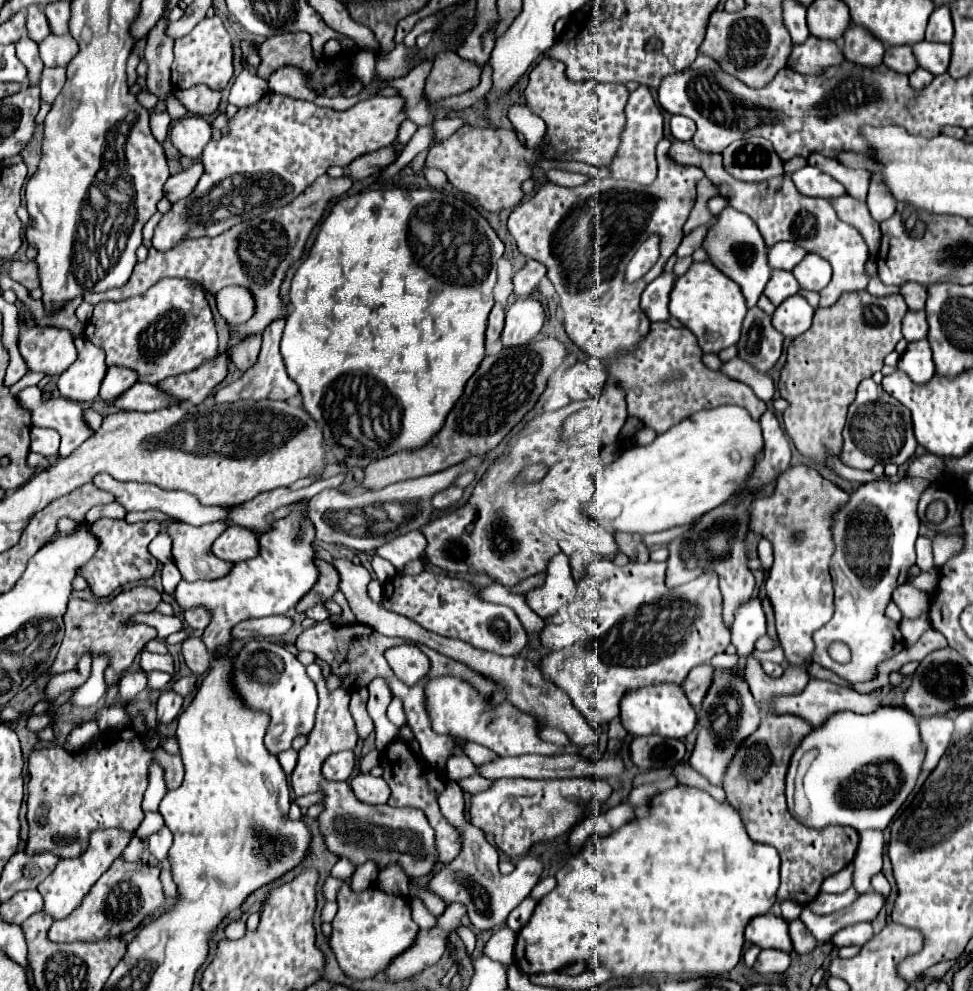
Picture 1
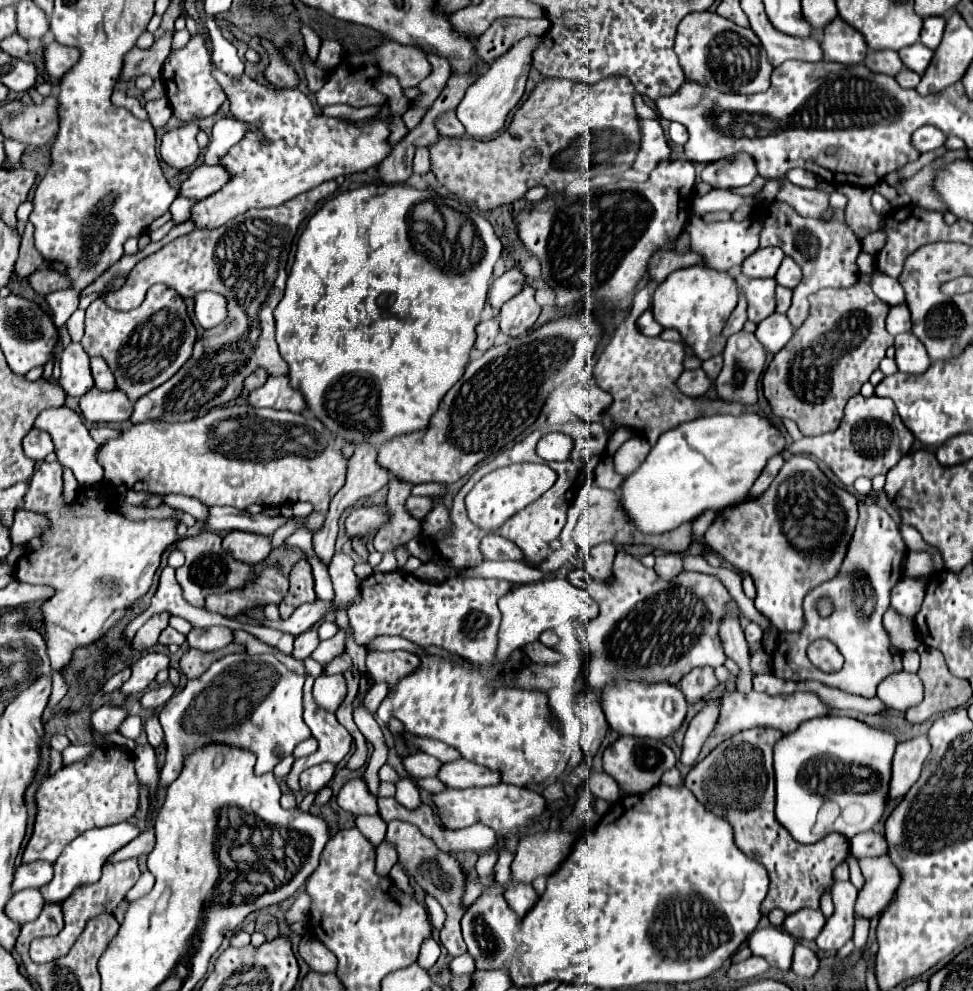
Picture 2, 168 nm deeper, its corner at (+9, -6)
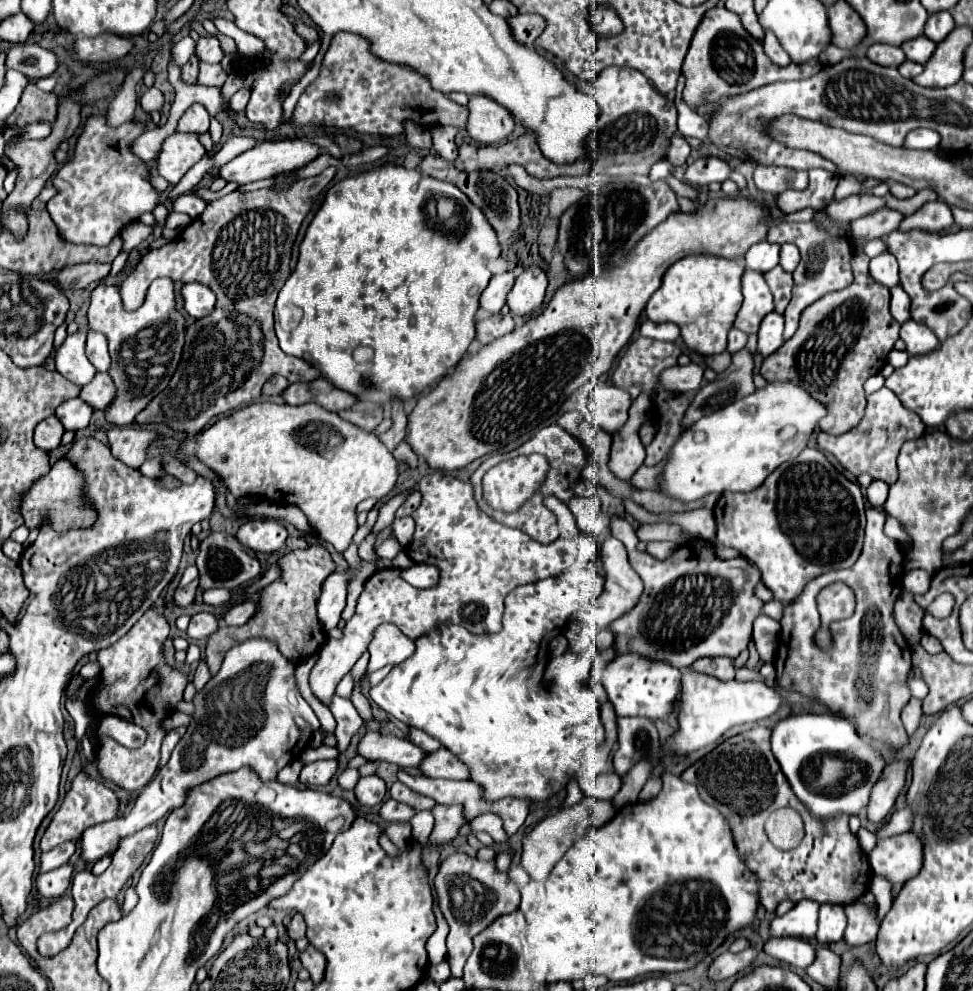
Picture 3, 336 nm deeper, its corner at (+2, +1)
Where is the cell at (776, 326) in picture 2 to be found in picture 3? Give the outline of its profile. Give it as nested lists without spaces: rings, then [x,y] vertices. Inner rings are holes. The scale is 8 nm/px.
[[[776,311],[768,313],[764,317],[764,321],[760,323],[760,331],[758,331],[758,353],[762,357],[772,355],[784,341],[782,341],[782,325],[784,325],[784,317]]]

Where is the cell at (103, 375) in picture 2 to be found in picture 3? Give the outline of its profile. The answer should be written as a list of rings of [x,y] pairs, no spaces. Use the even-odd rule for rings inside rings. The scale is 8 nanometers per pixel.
[[[88,331],[86,341],[86,357],[96,367],[96,371],[106,371],[110,367],[110,355],[108,355],[108,341],[98,331]]]

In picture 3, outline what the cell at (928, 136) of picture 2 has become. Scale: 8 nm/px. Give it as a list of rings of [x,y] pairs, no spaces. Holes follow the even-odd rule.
[[[914,129],[906,135],[904,147],[910,147],[910,149],[936,149],[938,143],[940,143],[940,137],[932,129]]]

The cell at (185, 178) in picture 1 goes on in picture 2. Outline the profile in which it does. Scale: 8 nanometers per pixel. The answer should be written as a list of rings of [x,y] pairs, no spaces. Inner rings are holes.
[[[201,164],[187,176],[187,180],[181,182],[179,196],[185,196],[189,200],[201,200],[203,196],[211,196],[211,192],[215,192],[215,188],[223,186],[225,182],[227,172],[223,172],[223,168]]]

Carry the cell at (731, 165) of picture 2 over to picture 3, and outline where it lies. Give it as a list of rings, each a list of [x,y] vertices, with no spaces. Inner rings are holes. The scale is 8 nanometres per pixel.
[[[700,157],[694,163],[688,165],[684,179],[690,185],[710,185],[712,181],[726,181],[730,177],[730,167],[726,161],[722,161],[720,157]]]

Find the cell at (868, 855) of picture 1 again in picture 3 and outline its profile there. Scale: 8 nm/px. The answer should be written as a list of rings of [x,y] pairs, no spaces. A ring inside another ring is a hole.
[[[820,905],[818,915],[818,931],[816,939],[820,945],[830,945],[834,941],[840,941],[846,929],[846,913],[842,905]]]

